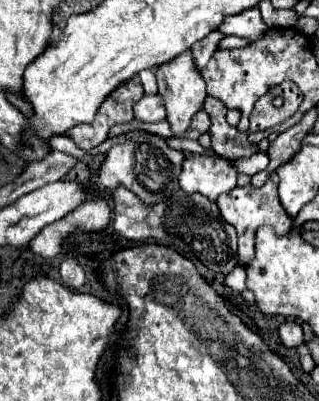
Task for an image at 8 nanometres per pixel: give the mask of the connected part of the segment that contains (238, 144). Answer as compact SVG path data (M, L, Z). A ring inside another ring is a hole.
M207 97L203 109L211 117L211 129L209 129L211 149L217 155L221 155L225 159L231 159L231 161L237 161L237 159L243 159L243 157L251 157L259 151L257 145L251 145L247 141L247 137L243 137L243 133L239 133L235 127L231 127L225 121L227 109L217 99Z

